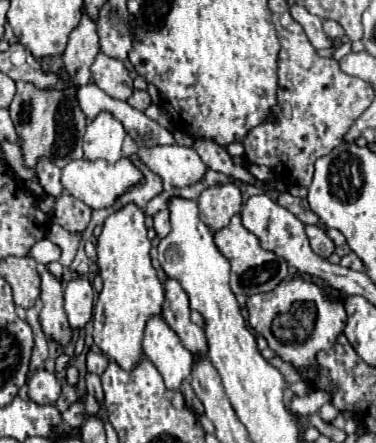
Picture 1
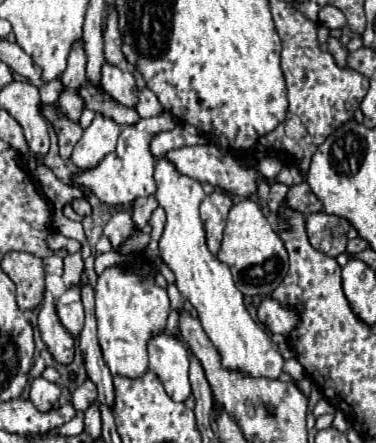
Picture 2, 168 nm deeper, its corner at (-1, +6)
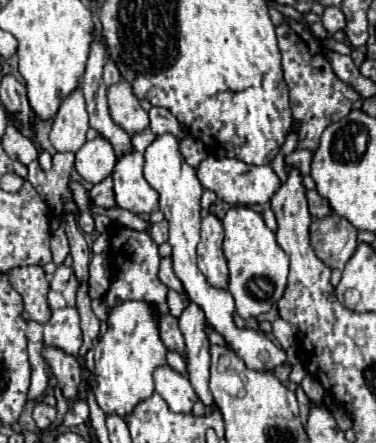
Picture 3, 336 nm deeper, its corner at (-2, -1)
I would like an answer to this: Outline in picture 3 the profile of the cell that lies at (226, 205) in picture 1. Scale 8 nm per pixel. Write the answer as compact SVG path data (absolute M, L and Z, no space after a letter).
M208 215L202 221L202 239L196 249L196 263L206 281L216 289L228 289L228 265L222 253L224 229L216 215Z

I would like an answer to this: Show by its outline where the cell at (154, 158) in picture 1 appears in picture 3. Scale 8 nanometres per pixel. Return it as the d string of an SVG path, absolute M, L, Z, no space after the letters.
M214 155L206 157L198 167L198 179L204 189L212 189L218 199L230 205L264 205L280 189L282 181L270 165L248 165L240 159L216 159Z

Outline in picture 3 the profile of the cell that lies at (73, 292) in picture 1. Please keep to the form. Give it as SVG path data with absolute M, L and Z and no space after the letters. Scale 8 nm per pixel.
M64 307L52 313L52 319L44 325L44 345L78 357L82 345L82 329L78 311L74 307Z

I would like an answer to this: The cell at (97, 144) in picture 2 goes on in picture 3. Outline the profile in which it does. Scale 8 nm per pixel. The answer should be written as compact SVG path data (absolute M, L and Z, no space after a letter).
M102 137L86 141L82 149L76 153L76 171L88 183L100 183L102 179L106 179L106 175L112 173L114 165L114 149Z

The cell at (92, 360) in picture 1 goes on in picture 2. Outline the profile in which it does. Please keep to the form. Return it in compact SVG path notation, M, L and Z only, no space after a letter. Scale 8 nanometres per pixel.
M83 278L81 298L83 298L83 308L85 308L85 328L81 330L81 336L79 336L79 348L83 354L85 370L87 370L87 376L91 378L91 382L97 386L99 402L113 406L113 398L115 398L113 376L103 360L103 352L97 342L97 326L95 326L95 312L93 312L95 292L87 284L87 278Z

